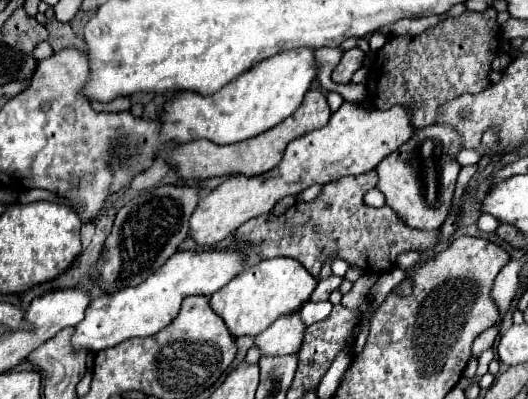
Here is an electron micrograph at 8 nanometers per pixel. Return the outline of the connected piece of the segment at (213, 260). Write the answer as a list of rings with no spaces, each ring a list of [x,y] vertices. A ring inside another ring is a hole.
[[[235,249],[213,251],[177,251],[171,259],[151,273],[143,283],[117,291],[115,295],[103,295],[85,311],[85,319],[75,327],[71,343],[75,349],[101,351],[115,347],[133,337],[151,337],[167,327],[179,313],[181,303],[189,295],[213,295],[233,277],[247,269],[247,257]]]

